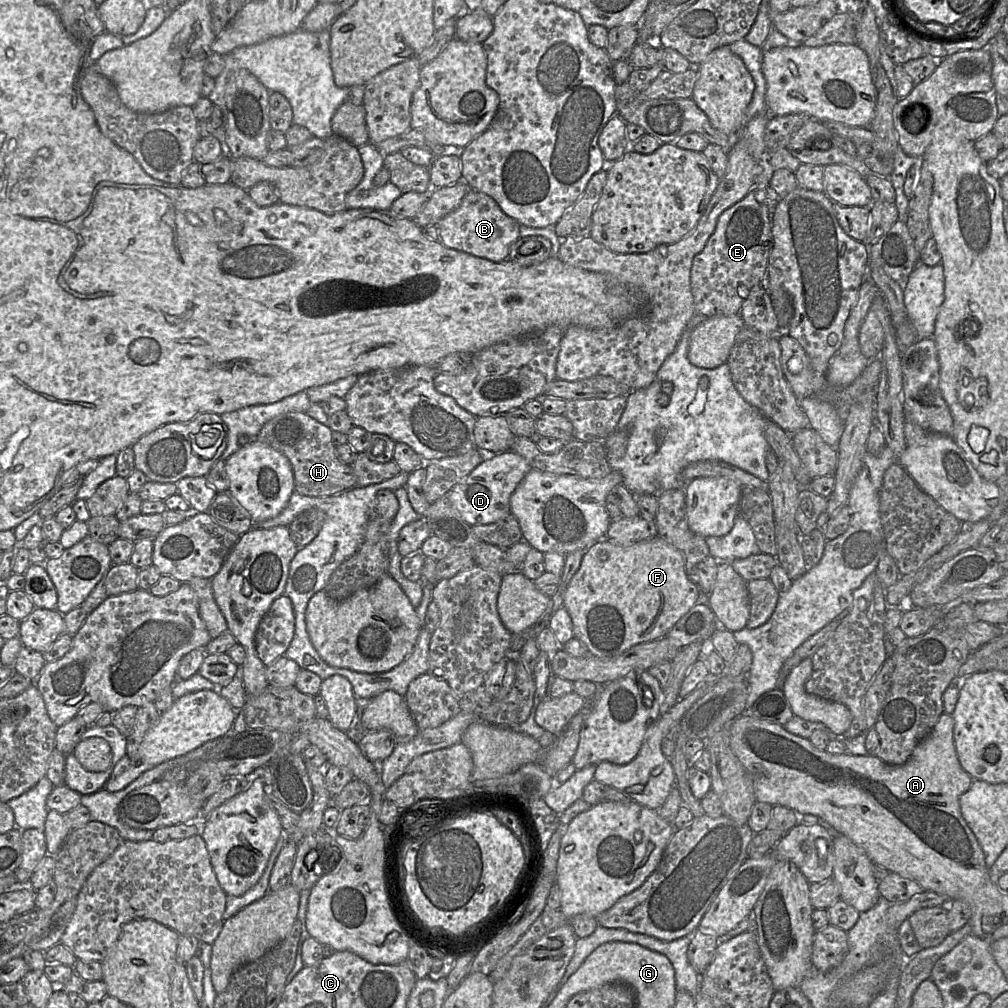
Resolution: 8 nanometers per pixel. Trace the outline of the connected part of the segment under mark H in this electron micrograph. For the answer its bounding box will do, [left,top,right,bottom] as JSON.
[255,412,356,496]

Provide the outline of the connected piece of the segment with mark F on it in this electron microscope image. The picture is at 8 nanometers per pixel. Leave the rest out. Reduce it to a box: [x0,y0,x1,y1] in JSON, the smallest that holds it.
[563,536,705,657]

